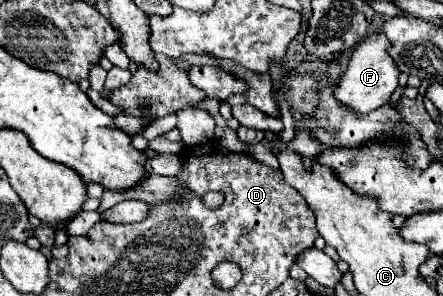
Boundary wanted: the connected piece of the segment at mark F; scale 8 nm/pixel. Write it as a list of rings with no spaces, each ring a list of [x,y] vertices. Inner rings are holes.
[[[373,32],[367,36],[367,40],[363,40],[361,44],[357,44],[357,48],[353,50],[351,58],[349,58],[349,66],[345,70],[345,74],[341,76],[341,80],[335,86],[335,100],[341,102],[343,106],[351,108],[357,114],[369,114],[375,108],[381,108],[389,102],[391,94],[395,92],[397,78],[399,78],[399,70],[393,64],[393,58],[389,58],[387,54],[389,48],[389,40],[385,40],[385,36]]]

